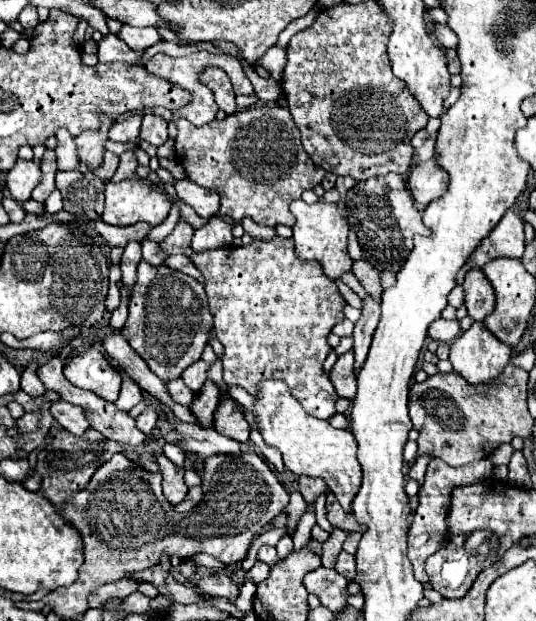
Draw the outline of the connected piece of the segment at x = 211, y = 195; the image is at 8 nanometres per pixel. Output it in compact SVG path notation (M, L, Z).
M179 179L175 181L175 191L177 197L189 203L199 217L213 217L219 213L219 193L211 191L207 187L199 187L191 179Z

